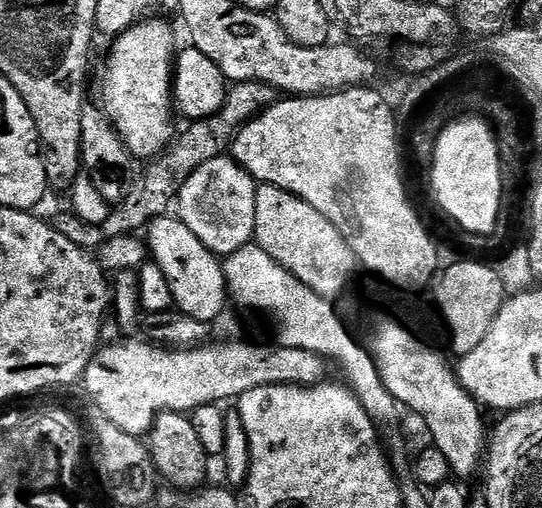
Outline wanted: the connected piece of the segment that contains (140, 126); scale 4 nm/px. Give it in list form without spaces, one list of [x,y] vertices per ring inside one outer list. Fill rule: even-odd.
[[[146,21],[123,32],[109,45],[100,106],[135,160],[153,161],[176,138],[174,31],[166,21]]]

